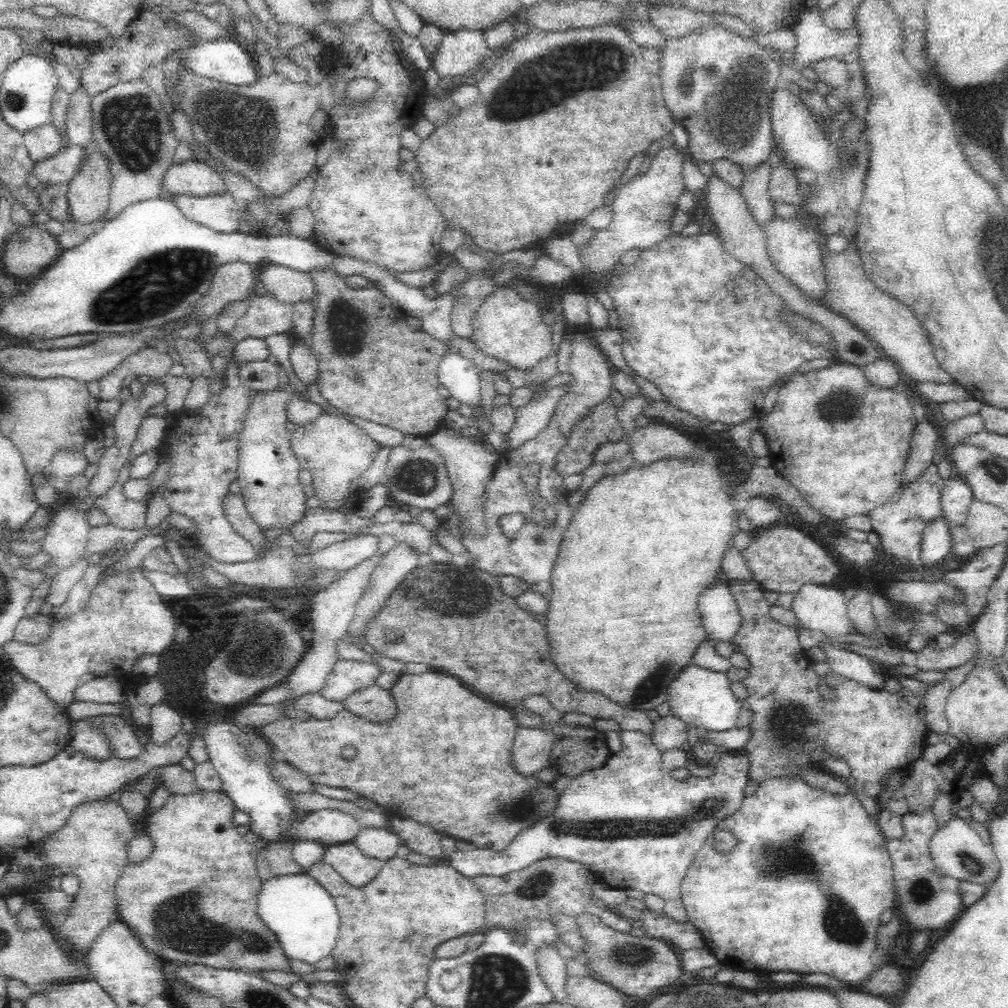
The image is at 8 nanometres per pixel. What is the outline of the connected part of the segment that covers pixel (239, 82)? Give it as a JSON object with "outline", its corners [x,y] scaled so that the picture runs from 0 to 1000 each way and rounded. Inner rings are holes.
{"outline":[[[218,38],[214,42],[198,42],[198,46],[181,54],[183,60],[200,75],[232,83],[238,87],[250,87],[258,81],[256,56],[250,60],[248,52],[236,42]]]}

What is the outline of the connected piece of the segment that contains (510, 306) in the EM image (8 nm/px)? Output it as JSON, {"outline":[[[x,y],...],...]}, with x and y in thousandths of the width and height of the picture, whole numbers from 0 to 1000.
{"outline":[[[496,284],[496,288],[470,312],[466,335],[476,343],[476,347],[486,353],[494,353],[494,357],[504,357],[508,363],[514,363],[514,367],[530,367],[532,361],[546,353],[548,333],[552,329],[554,325],[540,321],[538,308],[532,302],[516,296],[516,292],[506,284]]]}

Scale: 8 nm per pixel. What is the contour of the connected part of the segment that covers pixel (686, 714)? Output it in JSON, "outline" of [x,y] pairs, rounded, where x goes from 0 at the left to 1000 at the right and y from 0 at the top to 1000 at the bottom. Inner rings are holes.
{"outline":[[[685,657],[673,663],[661,683],[661,696],[667,700],[667,710],[677,712],[681,718],[690,718],[694,726],[722,726],[730,722],[732,706],[736,696],[732,696],[724,685],[724,675],[718,667],[708,667]]]}

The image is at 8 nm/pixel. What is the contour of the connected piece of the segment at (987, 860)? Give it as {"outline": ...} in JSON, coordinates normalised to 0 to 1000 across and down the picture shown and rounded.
{"outline":[[[948,810],[942,813],[940,819],[933,821],[933,825],[925,831],[923,845],[925,845],[925,853],[931,859],[931,863],[937,869],[950,873],[950,875],[978,879],[982,883],[982,881],[988,881],[988,875],[994,867],[994,859],[986,847],[986,839],[976,837],[972,827],[968,827],[956,813],[948,812]]]}

